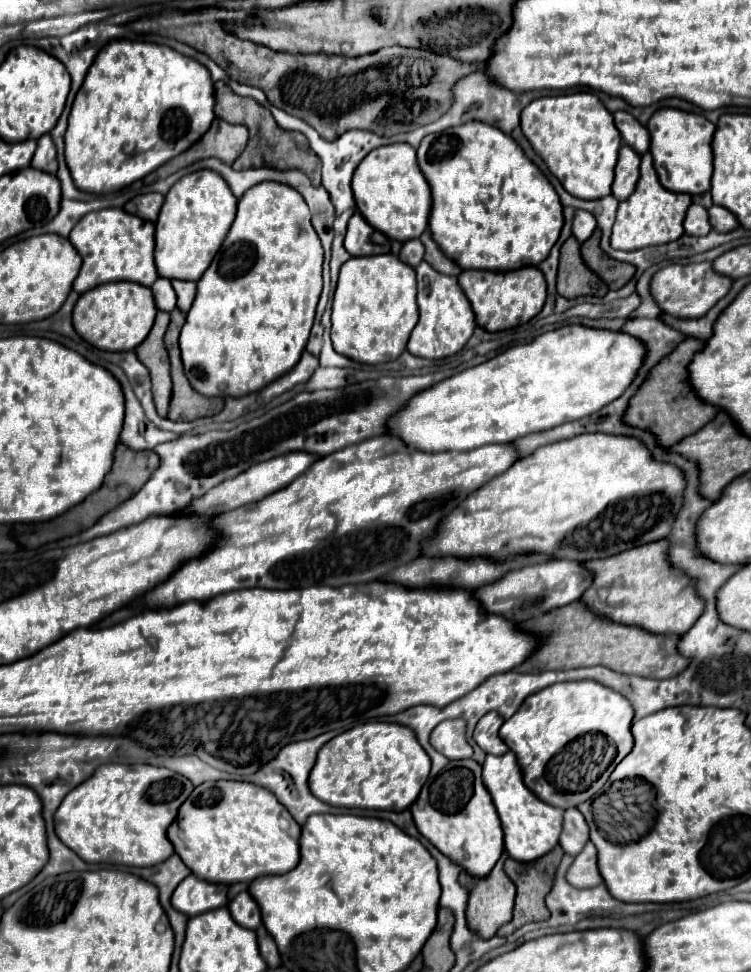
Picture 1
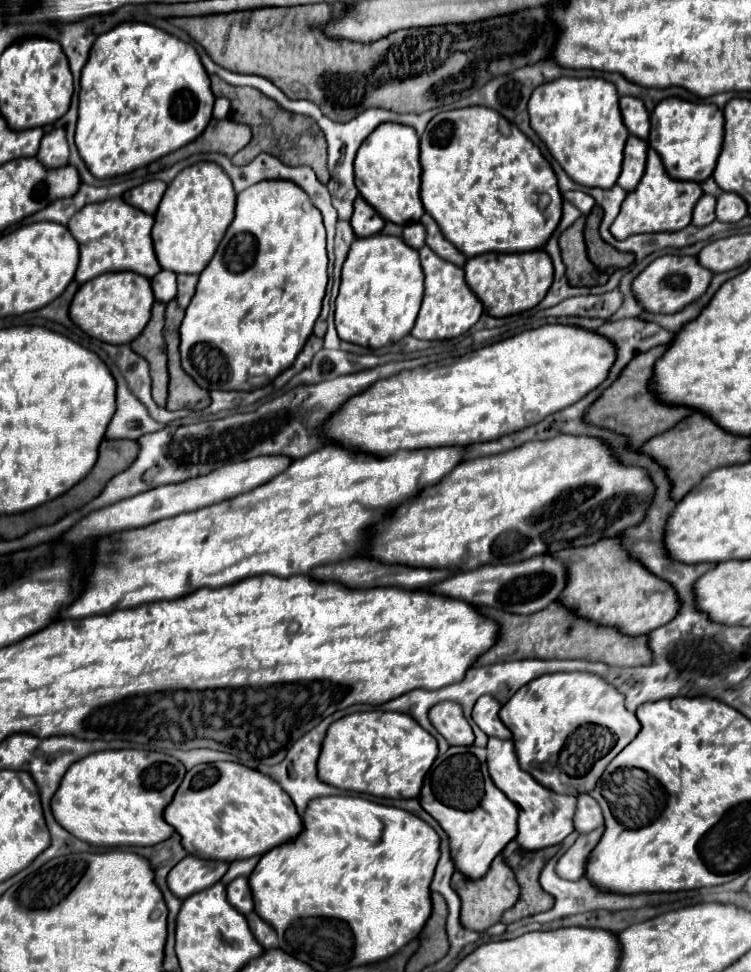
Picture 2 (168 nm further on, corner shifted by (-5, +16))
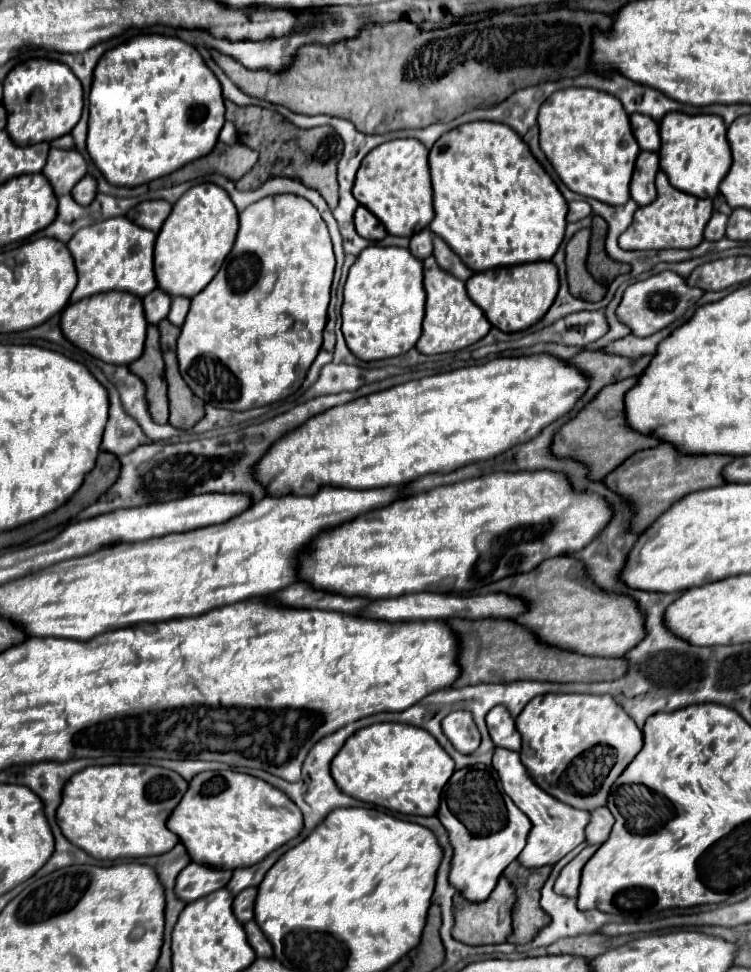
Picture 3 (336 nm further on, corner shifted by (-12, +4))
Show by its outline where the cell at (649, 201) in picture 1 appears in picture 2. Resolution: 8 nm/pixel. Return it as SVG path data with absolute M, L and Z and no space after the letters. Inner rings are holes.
M649 148L645 174L637 188L627 192L627 198L621 204L621 212L611 224L611 234L617 240L625 240L627 236L643 232L677 232L691 222L691 210L695 202L701 198L701 194L703 190L697 182L681 182L669 178L659 154L653 148Z

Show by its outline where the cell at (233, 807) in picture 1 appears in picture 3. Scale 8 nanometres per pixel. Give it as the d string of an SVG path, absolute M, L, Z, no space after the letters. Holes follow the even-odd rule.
M216 770L200 772L188 782L188 790L174 808L168 828L182 840L194 862L234 870L264 860L272 850L296 838L302 828L302 812L284 792L260 778L234 770Z

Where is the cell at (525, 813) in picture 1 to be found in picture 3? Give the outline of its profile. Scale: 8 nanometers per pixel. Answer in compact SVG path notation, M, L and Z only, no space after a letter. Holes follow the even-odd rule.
M496 748L492 766L496 768L496 772L502 780L504 792L514 800L514 804L532 822L532 830L528 834L528 844L518 856L522 866L526 866L526 868L540 868L540 866L546 866L546 864L554 866L560 858L564 858L570 850L574 850L578 844L584 842L584 828L590 822L590 812L572 808L572 806L552 798L550 794L546 794L542 788L538 788L532 782L532 778L528 776L524 764L520 762L518 752L512 752L512 750L506 750L506 748Z

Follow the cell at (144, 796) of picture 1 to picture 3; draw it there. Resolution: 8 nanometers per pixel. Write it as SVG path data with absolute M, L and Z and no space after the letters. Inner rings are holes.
M142 764L88 766L70 776L62 788L58 826L62 834L86 854L98 860L158 856L174 848L178 836L166 828L166 820L182 800L188 782L166 768Z

